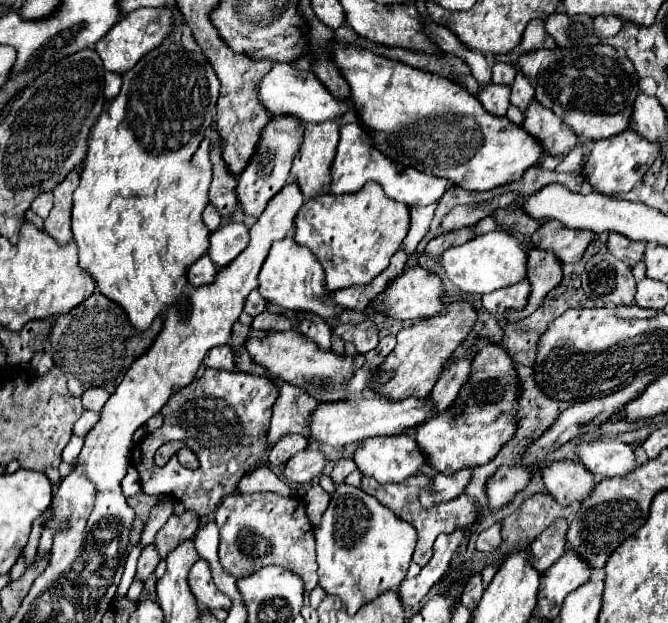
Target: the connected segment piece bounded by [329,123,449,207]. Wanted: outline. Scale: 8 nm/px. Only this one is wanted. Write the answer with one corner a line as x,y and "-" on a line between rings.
347,123
341,127
341,139
337,145
337,155
331,163
331,183
329,183
329,193
335,195
345,195
345,193
357,193
363,189
363,185
367,181
375,181
383,187
385,195
407,203
407,205
431,205
437,203
445,189
449,187
449,181
445,179
435,179
429,177
425,173
419,173
411,167
403,167
395,161
391,161
389,157
385,157
383,153
379,153
373,147
373,141
369,137
369,133
359,125
359,123

